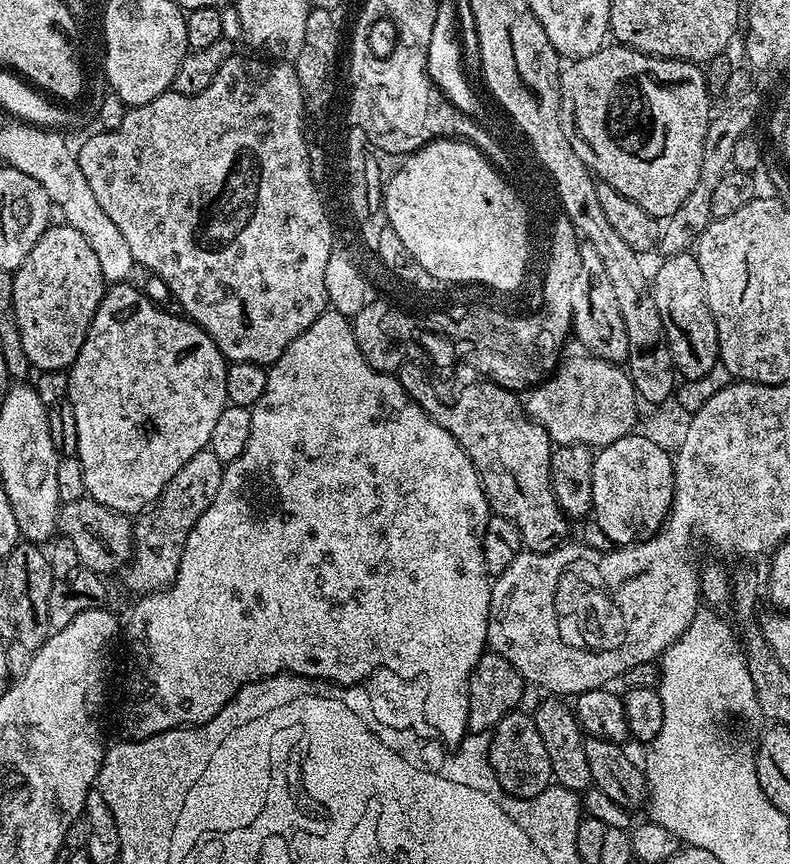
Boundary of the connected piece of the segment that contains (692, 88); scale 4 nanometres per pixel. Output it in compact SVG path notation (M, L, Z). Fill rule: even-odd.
M612 42L589 57L571 61L560 74L560 121L574 154L603 183L657 218L674 215L699 180L710 113L710 90L708 94L700 68L690 60L664 60Z

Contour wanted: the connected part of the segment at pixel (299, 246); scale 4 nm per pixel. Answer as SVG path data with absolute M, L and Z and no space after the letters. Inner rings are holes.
M233 54L226 66L214 74L214 82L210 82L202 94L187 96L169 90L150 102L129 107L122 118L122 126L96 130L78 148L76 160L82 166L82 174L86 174L86 182L90 182L90 190L94 190L94 198L98 198L102 210L106 210L114 226L118 226L118 231L125 236L137 265L141 269L149 268L176 295L177 302L184 307L183 315L210 334L225 360L271 366L288 349L290 342L297 340L329 307L327 268L331 252L328 251L328 224L308 178L299 128L301 91L290 70L292 65L247 55Z

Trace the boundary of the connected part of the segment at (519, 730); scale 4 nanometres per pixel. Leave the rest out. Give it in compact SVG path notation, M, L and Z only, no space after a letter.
M517 710L506 714L496 723L496 727L492 729L491 733L492 741L488 751L488 761L506 794L517 796L519 800L529 800L542 794L553 783L550 758L546 755L546 745L542 742L542 734L538 734L535 719L529 713L527 716L524 710Z

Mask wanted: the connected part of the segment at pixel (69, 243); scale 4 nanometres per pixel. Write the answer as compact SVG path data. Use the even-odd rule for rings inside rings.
M69 224L49 226L34 250L26 254L26 262L16 269L12 281L14 314L29 365L40 372L71 368L106 291L102 266L98 266L86 238Z

